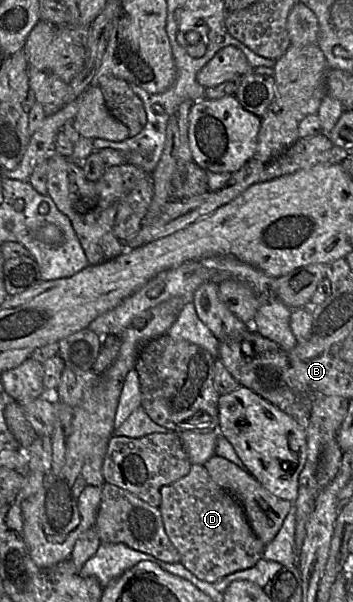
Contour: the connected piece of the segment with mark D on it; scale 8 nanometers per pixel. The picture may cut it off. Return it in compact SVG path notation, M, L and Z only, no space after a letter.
M192 463L190 472L160 490L161 503L158 506L165 531L176 547L179 563L193 573L198 579L206 582L217 582L237 571L249 569L263 558L265 543L251 529L240 503L232 494L221 488L208 474L202 465Z

